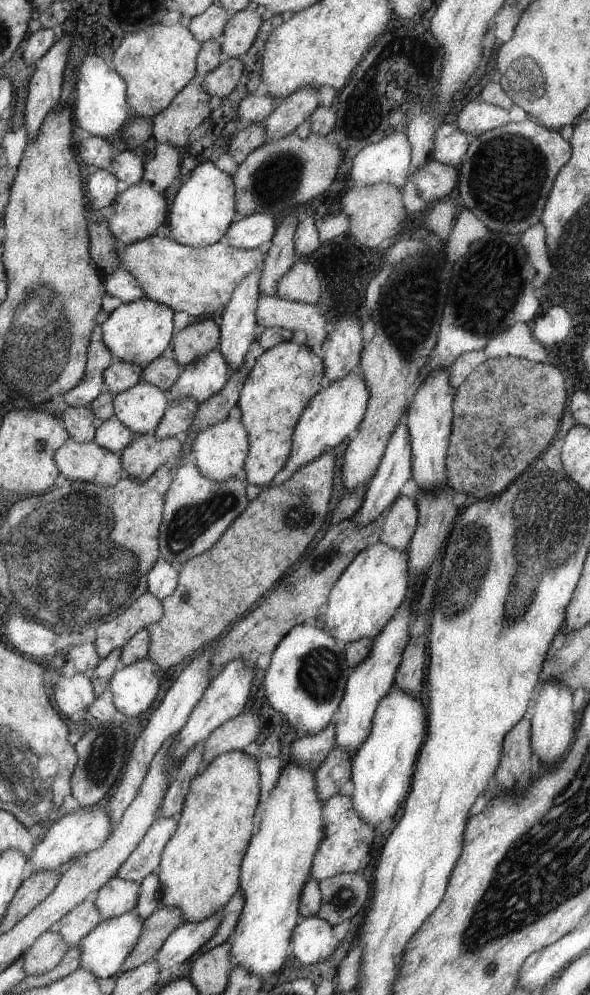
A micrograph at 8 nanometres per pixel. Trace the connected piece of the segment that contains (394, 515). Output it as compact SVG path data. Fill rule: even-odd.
M407 495L398 497L381 519L375 539L406 551L418 522L415 501Z

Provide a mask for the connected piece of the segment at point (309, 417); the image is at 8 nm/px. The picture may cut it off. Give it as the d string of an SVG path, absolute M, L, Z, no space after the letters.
M352 371L338 382L333 382L328 388L321 388L312 398L311 404L304 409L295 426L293 448L287 464L283 466L282 474L294 476L303 466L320 457L326 448L338 446L352 430L359 428L358 424L362 424L369 400L370 390L361 372Z

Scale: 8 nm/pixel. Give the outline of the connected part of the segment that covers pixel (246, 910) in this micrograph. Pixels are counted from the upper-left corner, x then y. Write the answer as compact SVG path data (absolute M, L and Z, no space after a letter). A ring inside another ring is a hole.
M290 760L286 764L266 802L260 830L257 830L255 837L251 838L247 852L243 856L240 890L245 901L238 924L227 941L231 946L230 956L233 966L245 966L251 973L262 978L268 978L272 972L278 972L290 954L290 936L300 922L298 908L301 894L307 881L312 878L311 868L325 836L326 824L323 822L325 801L319 797L316 790L315 772L298 761Z

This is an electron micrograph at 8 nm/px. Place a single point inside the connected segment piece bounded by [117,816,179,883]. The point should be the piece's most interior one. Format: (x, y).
(146, 859)

